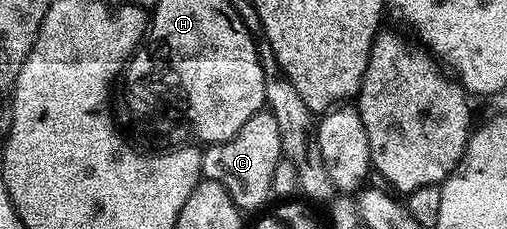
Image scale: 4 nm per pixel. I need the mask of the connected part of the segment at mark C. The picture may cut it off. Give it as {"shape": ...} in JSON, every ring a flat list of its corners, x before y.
{"shape":[[268,109,257,112,229,141,212,143,203,151,201,169,202,178,217,181,229,193,229,197,240,212,258,212,267,199,272,198,271,185,273,169,277,169,277,161,281,158,281,133,277,133,277,117]]}

